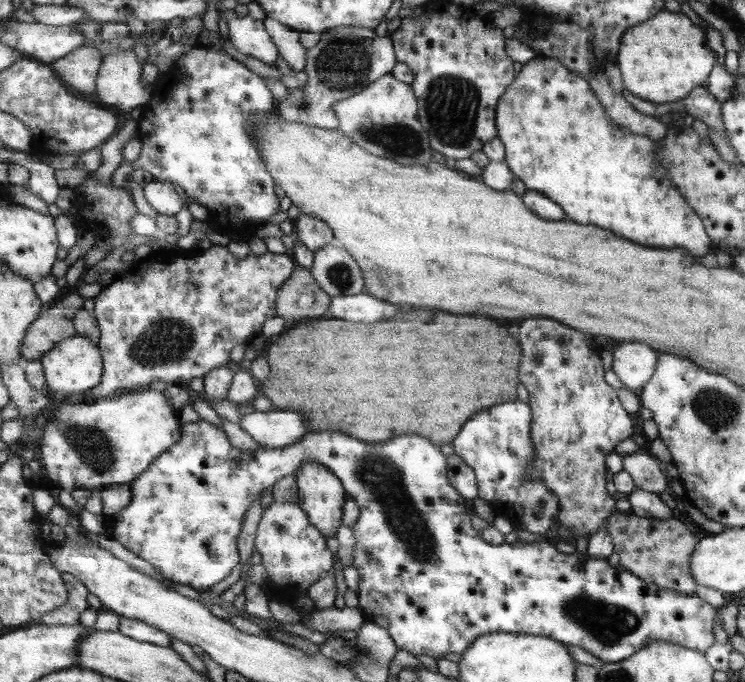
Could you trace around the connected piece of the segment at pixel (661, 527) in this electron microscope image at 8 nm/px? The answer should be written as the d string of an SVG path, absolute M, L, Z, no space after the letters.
M614 512L603 527L612 536L614 552L620 556L620 566L627 568L637 578L682 594L697 592L698 586L691 576L690 560L699 539L688 531L686 524L674 517L659 520Z

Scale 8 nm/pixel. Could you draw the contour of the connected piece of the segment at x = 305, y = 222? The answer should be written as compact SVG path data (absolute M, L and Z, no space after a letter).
M299 215L293 223L295 240L301 240L313 252L335 241L332 227L316 215Z

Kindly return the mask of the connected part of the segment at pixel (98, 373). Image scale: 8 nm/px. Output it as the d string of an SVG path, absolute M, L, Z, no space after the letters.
M78 334L60 342L42 358L42 362L46 369L48 386L55 393L66 392L67 395L84 393L99 386L104 374L103 355L100 354L99 344Z

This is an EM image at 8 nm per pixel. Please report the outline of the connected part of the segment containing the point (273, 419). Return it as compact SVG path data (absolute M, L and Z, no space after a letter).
M254 411L240 416L239 426L266 448L286 448L309 433L308 424L298 412Z

